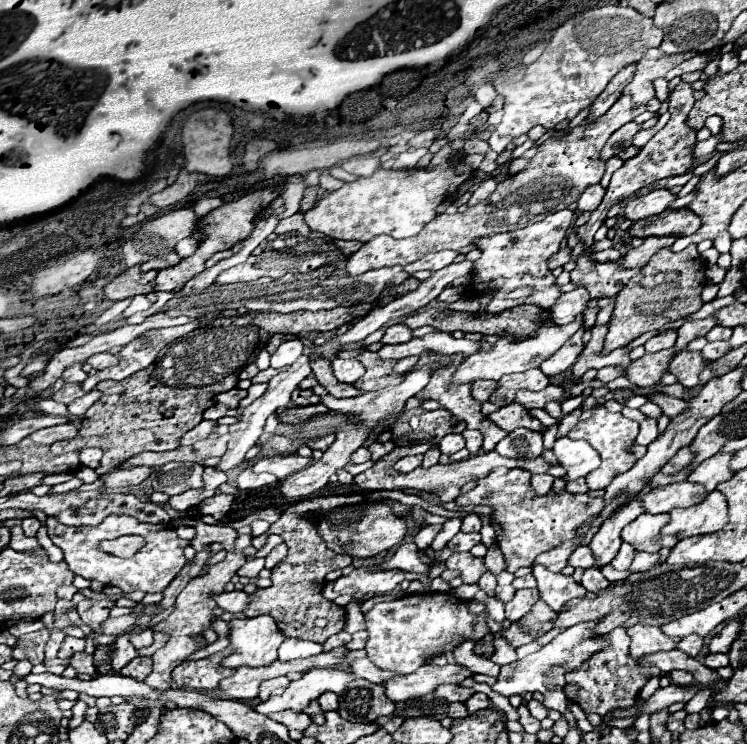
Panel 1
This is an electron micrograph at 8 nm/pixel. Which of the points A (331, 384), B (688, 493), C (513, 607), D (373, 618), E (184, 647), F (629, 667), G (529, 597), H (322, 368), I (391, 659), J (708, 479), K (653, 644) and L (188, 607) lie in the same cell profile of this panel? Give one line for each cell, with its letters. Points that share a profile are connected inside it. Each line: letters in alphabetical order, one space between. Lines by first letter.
A H
B
C G
D I
E L
F
J
K

